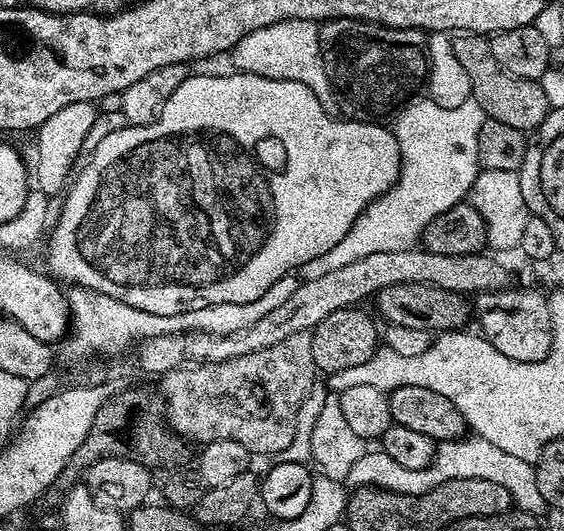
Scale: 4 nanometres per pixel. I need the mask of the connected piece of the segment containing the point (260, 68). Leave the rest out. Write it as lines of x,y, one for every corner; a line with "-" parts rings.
289,19
264,29
256,29
235,45
232,52
234,63
238,66
235,68
244,75
300,81
300,85
308,85
308,89
316,95
316,101
320,101
326,111
337,112
338,102
334,100
322,60
319,30
319,24
313,19

